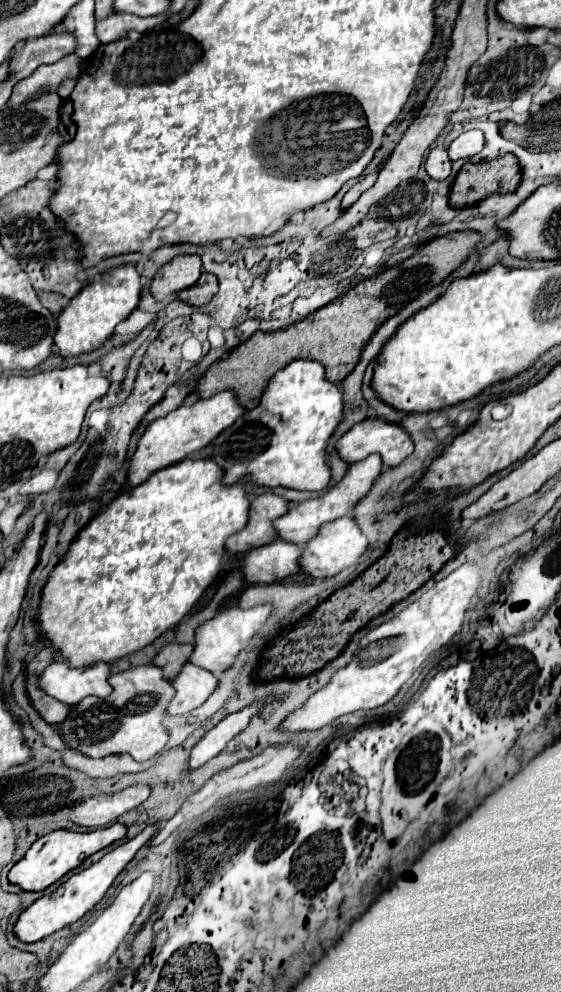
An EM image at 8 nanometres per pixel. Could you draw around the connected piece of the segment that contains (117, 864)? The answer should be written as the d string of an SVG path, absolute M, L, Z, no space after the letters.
M154 824L154 826L148 826L142 834L138 834L136 838L116 846L114 850L110 850L108 854L104 854L98 862L94 862L92 866L72 874L56 892L52 894L44 894L40 896L36 902L32 902L26 910L20 912L16 924L14 924L14 936L20 938L20 942L38 942L58 930L62 930L64 926L80 920L88 910L92 910L100 900L102 896L106 894L106 890L112 886L114 878L122 872L122 868L134 858L134 854L154 836L154 832L158 830L160 824Z

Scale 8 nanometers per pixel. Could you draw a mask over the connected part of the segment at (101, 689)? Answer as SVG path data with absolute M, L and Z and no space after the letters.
M54 660L38 680L38 688L62 704L74 706L86 696L106 698L112 688L108 684L110 664L98 662L82 668L70 668L64 660Z

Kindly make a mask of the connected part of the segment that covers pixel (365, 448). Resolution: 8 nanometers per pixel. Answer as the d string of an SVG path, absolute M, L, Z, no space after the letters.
M368 418L360 424L354 424L350 432L336 442L336 450L338 456L348 464L370 454L380 454L384 466L394 468L414 452L414 444L410 434L398 424L390 424L380 418Z

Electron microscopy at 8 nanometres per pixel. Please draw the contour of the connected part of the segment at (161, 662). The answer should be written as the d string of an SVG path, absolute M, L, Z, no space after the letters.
M166 644L152 660L154 666L162 668L164 672L164 680L174 680L176 674L180 672L180 668L188 662L188 656L192 654L192 644Z

